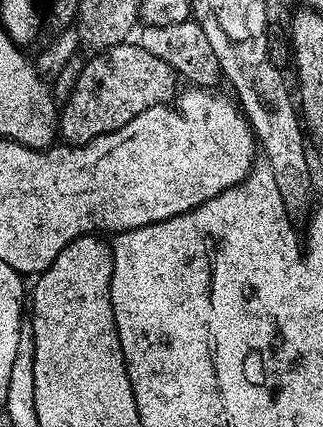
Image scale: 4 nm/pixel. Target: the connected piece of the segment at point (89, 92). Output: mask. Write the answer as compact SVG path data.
M141 43L117 44L89 57L82 73L70 88L70 97L62 108L58 128L67 145L87 144L109 132L128 126L136 114L144 114L152 106L170 104L179 95L180 77L174 68L144 50Z

